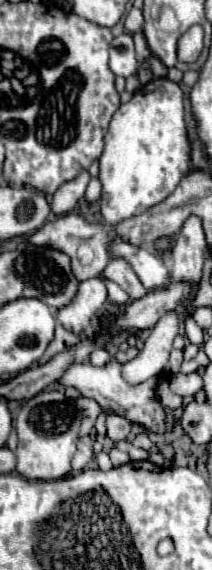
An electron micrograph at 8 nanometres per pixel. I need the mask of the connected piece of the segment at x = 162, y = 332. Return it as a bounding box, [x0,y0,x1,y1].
[121,311,179,385]

